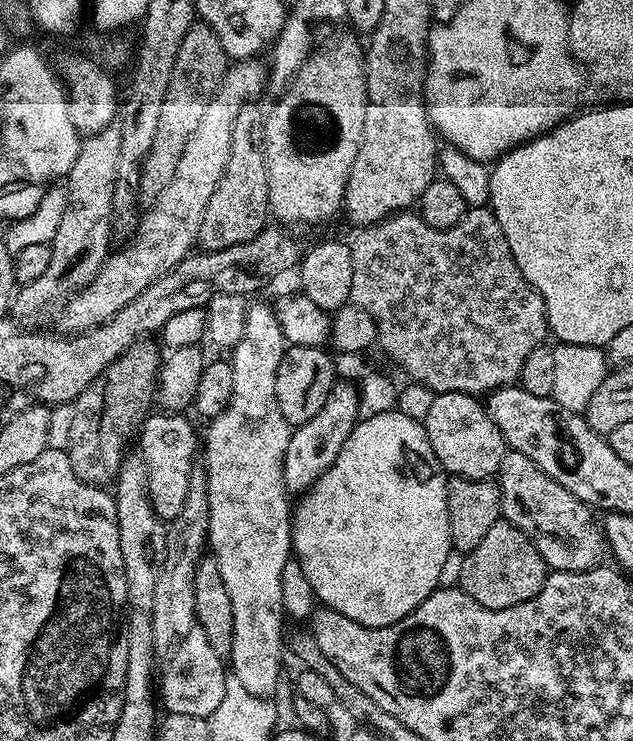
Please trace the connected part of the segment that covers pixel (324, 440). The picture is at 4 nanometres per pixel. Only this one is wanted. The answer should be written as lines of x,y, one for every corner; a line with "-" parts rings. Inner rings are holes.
344,378
337,379
318,414
314,414
314,418
310,418
305,424
297,424
292,428
292,437
286,446
284,459
284,486
289,493
307,492
315,480
336,461
346,438
358,423
359,414
360,396
357,385
347,384

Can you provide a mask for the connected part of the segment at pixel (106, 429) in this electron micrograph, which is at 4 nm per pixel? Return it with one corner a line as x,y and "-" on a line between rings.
141,338
136,341
136,343
129,346
127,350
123,352
111,366
104,371
104,375
100,376
94,381
94,383
89,386
89,388
79,396
78,399
74,401
74,408
76,408
76,413
73,411
70,416
70,423
68,426
68,447
66,449
70,462
74,466
74,470
78,474
78,478
82,478
87,482
87,484
95,484
97,486
108,486
113,483
116,479
116,475
120,472
120,463
124,461
126,455
126,449
124,447
128,444
128,439
133,439
134,433
137,431
138,425
149,415
150,409
148,407
154,404
154,397
158,392
158,373
160,370
160,362
162,359
162,352
159,352
154,345
151,344
151,339

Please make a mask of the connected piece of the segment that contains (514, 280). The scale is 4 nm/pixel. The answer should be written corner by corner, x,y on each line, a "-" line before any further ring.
472,206
465,211
464,217
449,228
431,228
419,214
404,210
399,214
389,215
388,219
379,224
361,227
350,239
352,254
352,277
350,278
349,301
357,304
376,323
376,344
381,348
406,375
429,388
429,393
461,392
467,396
483,397
496,389
511,385
519,377
522,362
526,362
526,354
530,350
541,347
545,343
544,336
549,335
548,319
544,313
544,303
536,291
529,286
524,276
517,270
512,254
508,251
491,211
484,206

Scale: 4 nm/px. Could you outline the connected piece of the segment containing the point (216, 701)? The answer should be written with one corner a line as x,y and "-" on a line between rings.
198,626
190,630
190,634
186,634
186,638
182,638
179,644
172,649
167,657
166,663
163,665
162,675
158,680
158,692
162,699
162,704
168,712
174,714
190,714
191,716
203,716
205,718
212,716
214,710
218,710
218,705
222,702
222,694
226,694
226,682
229,673
226,671
225,661
218,654
214,654
213,648
210,647
210,641
206,639
206,634

